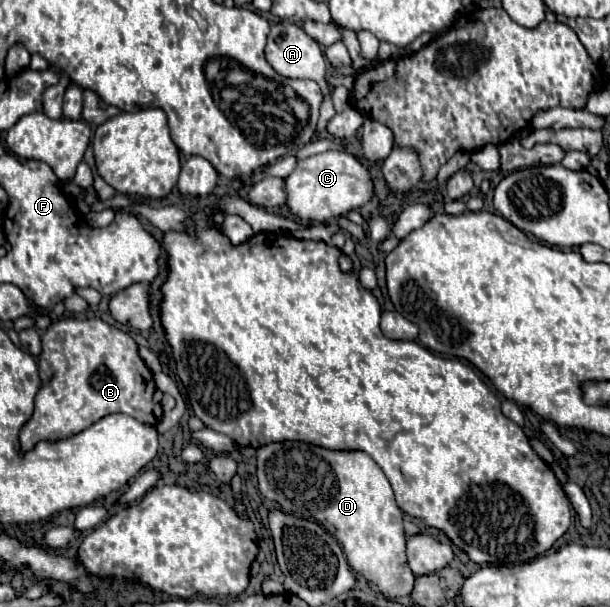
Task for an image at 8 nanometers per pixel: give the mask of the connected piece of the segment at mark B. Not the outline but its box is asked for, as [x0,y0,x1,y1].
[19,317,163,451]

